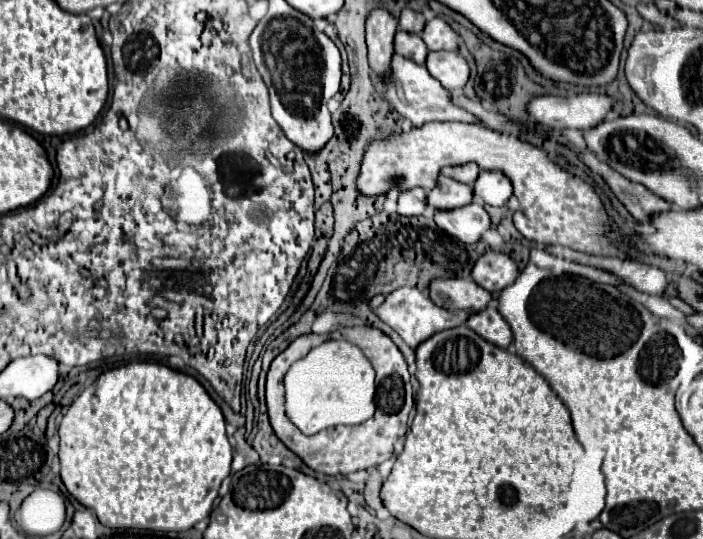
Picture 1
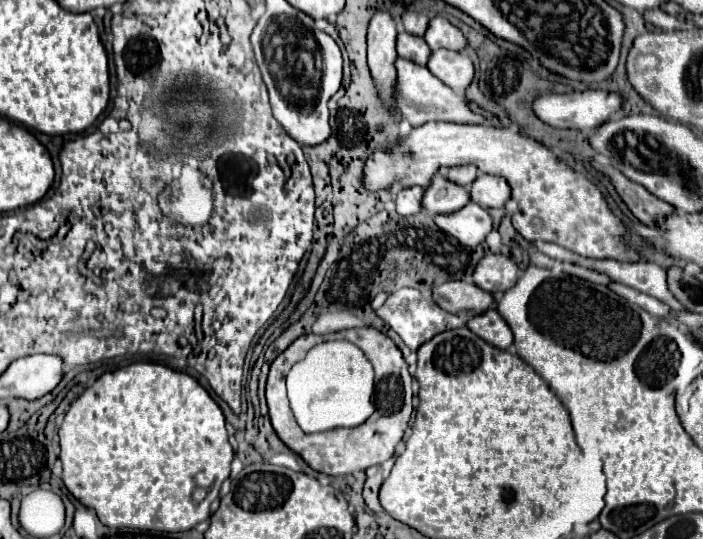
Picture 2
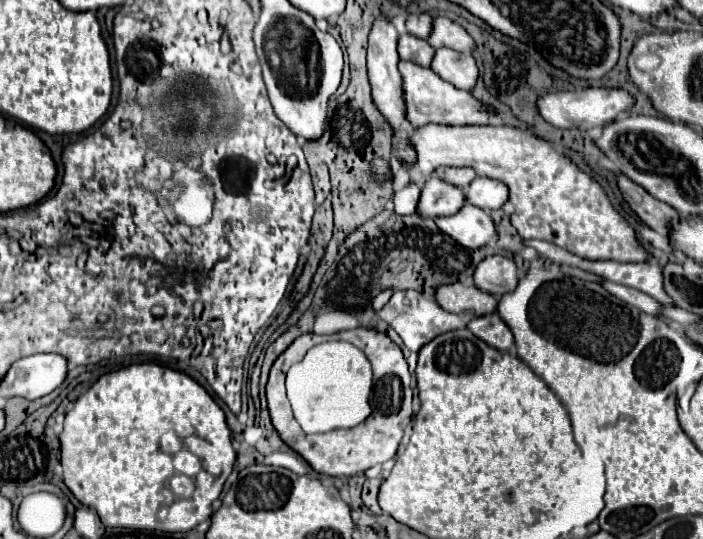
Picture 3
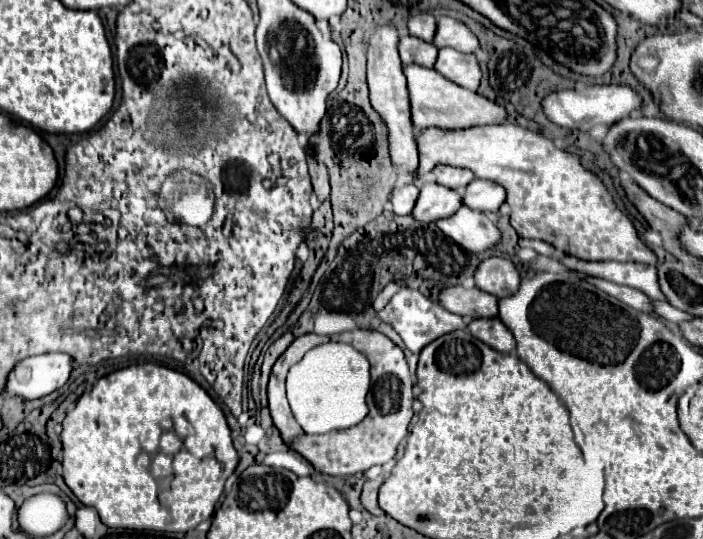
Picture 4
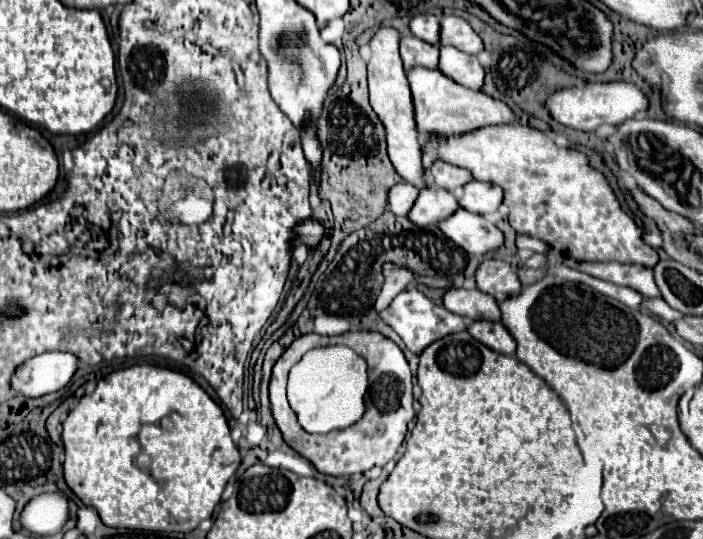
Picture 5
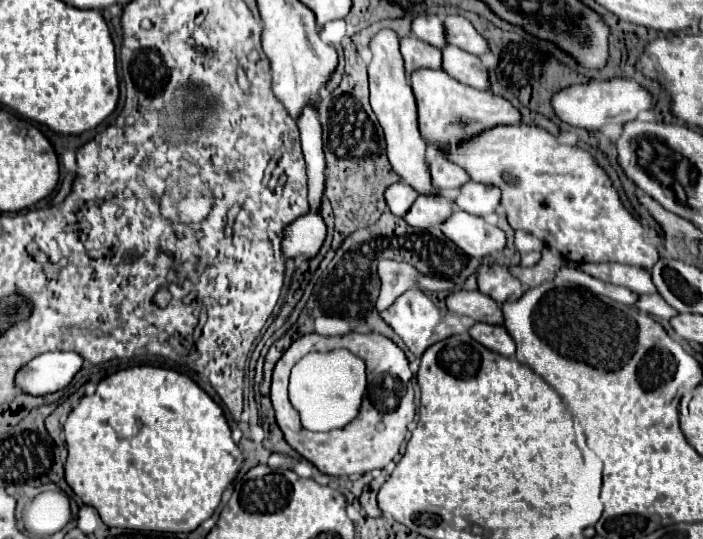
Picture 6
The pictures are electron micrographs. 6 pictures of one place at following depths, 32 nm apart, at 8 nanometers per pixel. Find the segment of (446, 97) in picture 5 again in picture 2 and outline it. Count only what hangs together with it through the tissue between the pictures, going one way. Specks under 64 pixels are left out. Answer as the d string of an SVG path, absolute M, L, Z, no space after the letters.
M398 58L396 60L398 76L400 76L400 88L396 102L400 104L402 116L416 128L426 122L454 122L454 124L484 124L486 118L482 114L476 114L470 110L470 100L466 94L452 92L448 84L442 84L426 66L412 64L410 60Z

